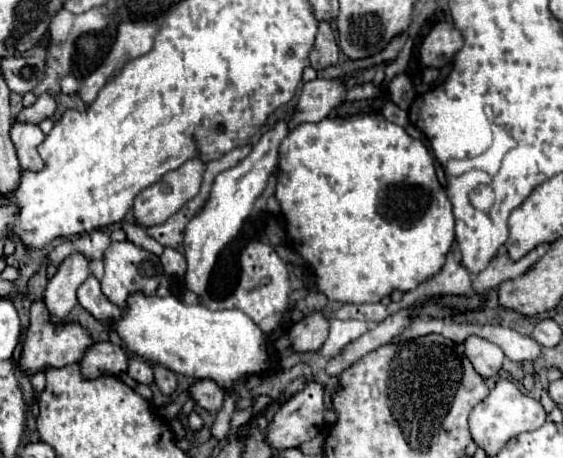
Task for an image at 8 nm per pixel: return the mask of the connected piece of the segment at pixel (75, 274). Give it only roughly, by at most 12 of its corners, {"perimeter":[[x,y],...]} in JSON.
{"perimeter":[[75,253],[49,279],[43,303],[61,323],[77,303],[77,287],[91,275]]}

